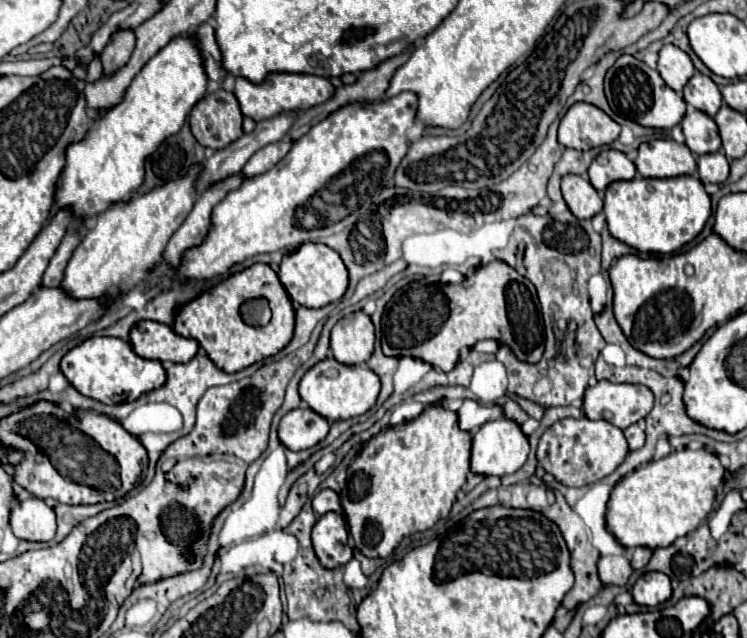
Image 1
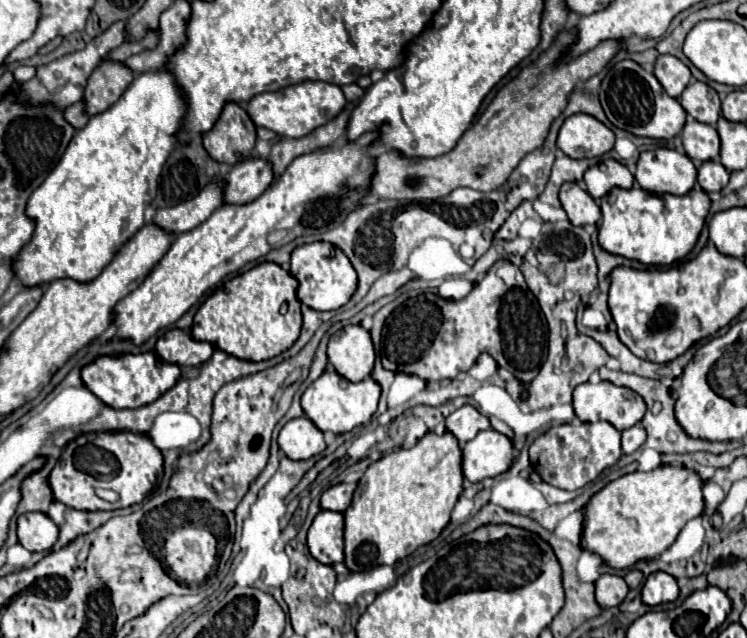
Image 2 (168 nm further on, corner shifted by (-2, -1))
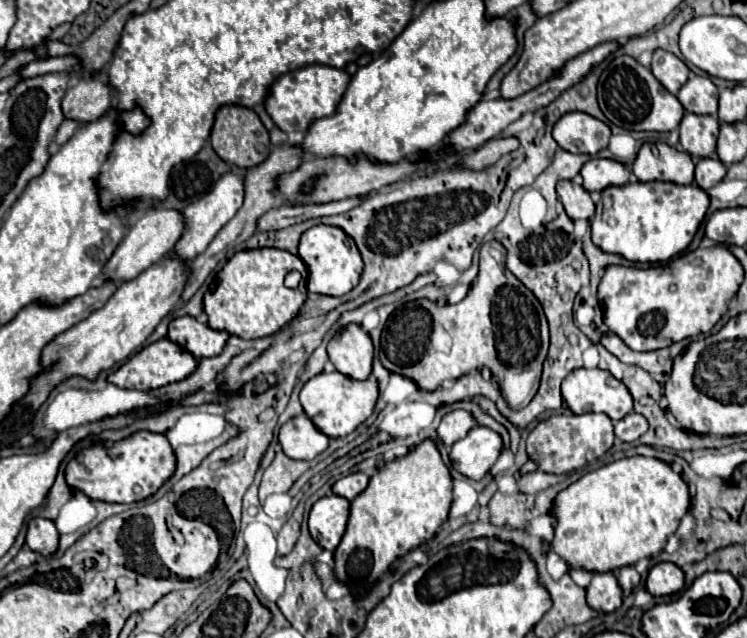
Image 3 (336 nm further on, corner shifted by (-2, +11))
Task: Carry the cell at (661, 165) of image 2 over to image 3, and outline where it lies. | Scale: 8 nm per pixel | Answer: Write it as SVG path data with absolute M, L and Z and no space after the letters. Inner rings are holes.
M646 142L642 144L634 166L634 176L640 182L666 180L674 184L692 184L694 182L694 162L688 152L680 152L664 142Z

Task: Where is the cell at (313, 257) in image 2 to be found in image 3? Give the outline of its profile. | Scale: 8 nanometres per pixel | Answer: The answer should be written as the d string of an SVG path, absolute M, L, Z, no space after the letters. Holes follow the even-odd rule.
M324 224L312 226L302 234L298 256L308 268L308 282L306 282L308 292L316 292L322 296L342 296L350 292L358 284L364 266L354 240L346 236L344 230L336 226L324 226Z

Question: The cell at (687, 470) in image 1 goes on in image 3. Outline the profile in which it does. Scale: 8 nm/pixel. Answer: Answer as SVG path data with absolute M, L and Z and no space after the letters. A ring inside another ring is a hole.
M646 456L622 458L584 474L556 496L552 514L558 524L550 546L572 568L582 566L594 572L618 570L664 550L668 536L676 532L680 518L688 510L688 484L670 464Z

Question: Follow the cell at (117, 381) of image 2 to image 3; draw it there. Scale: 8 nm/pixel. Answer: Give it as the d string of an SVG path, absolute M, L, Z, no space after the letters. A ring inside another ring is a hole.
M162 338L158 342L152 342L148 346L144 346L140 352L136 352L132 358L128 358L128 362L124 362L116 372L108 374L108 382L118 386L118 388L138 388L138 390L156 390L160 386L166 386L170 382L178 382L182 378L186 378L188 374L192 374L196 370L196 360L194 356L184 350L182 346L170 342L168 338Z

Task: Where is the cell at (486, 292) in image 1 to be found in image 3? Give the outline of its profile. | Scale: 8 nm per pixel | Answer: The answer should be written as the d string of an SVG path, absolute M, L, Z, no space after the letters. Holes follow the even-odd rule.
M482 246L480 272L464 300L438 306L428 298L420 298L402 304L390 314L382 332L380 362L390 372L412 378L422 390L436 390L444 380L454 380L476 370L476 366L486 366L498 378L510 408L520 410L534 398L542 374L540 316L534 300L536 296ZM484 272L490 276L482 276ZM424 324L430 324L428 334L424 334ZM442 338L448 338L446 348L440 344Z

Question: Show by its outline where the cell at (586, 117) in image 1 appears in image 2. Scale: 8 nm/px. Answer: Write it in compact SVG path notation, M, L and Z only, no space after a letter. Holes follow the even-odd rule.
M576 114L564 120L558 132L558 148L570 158L596 158L612 150L614 132L588 114Z

